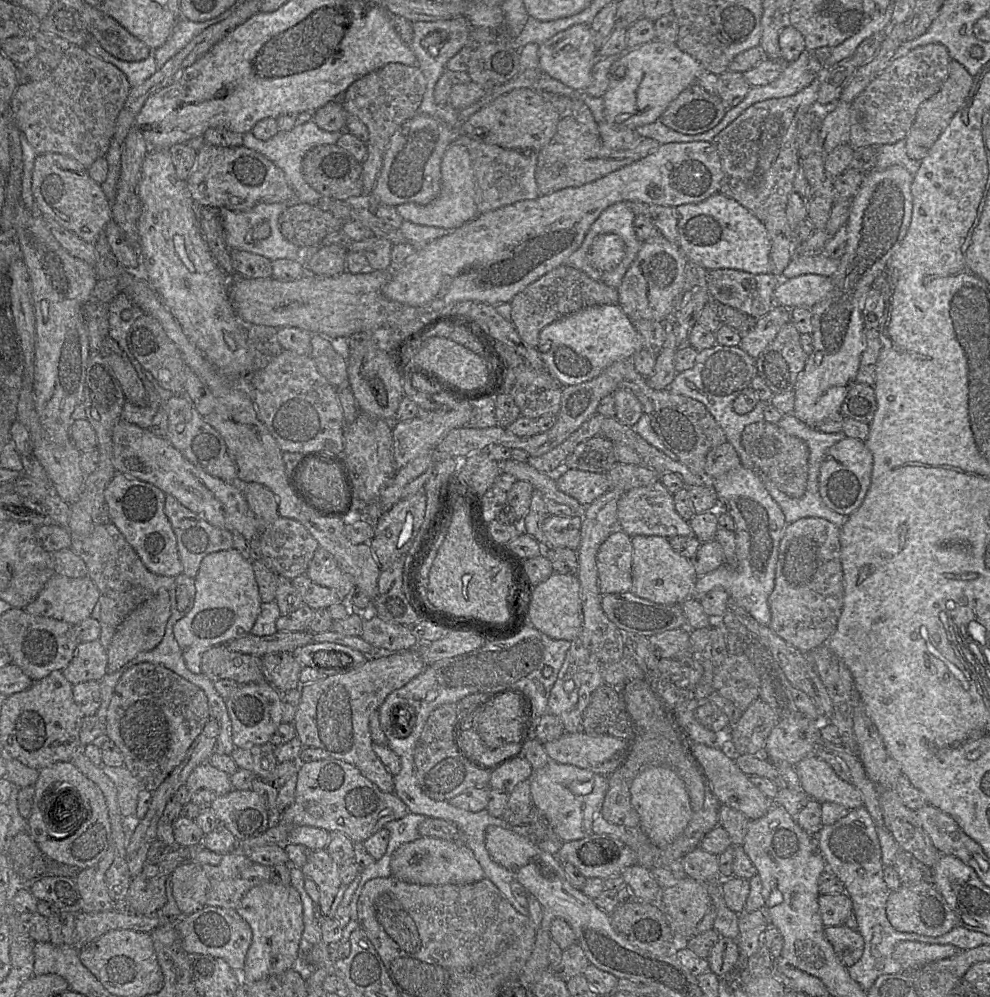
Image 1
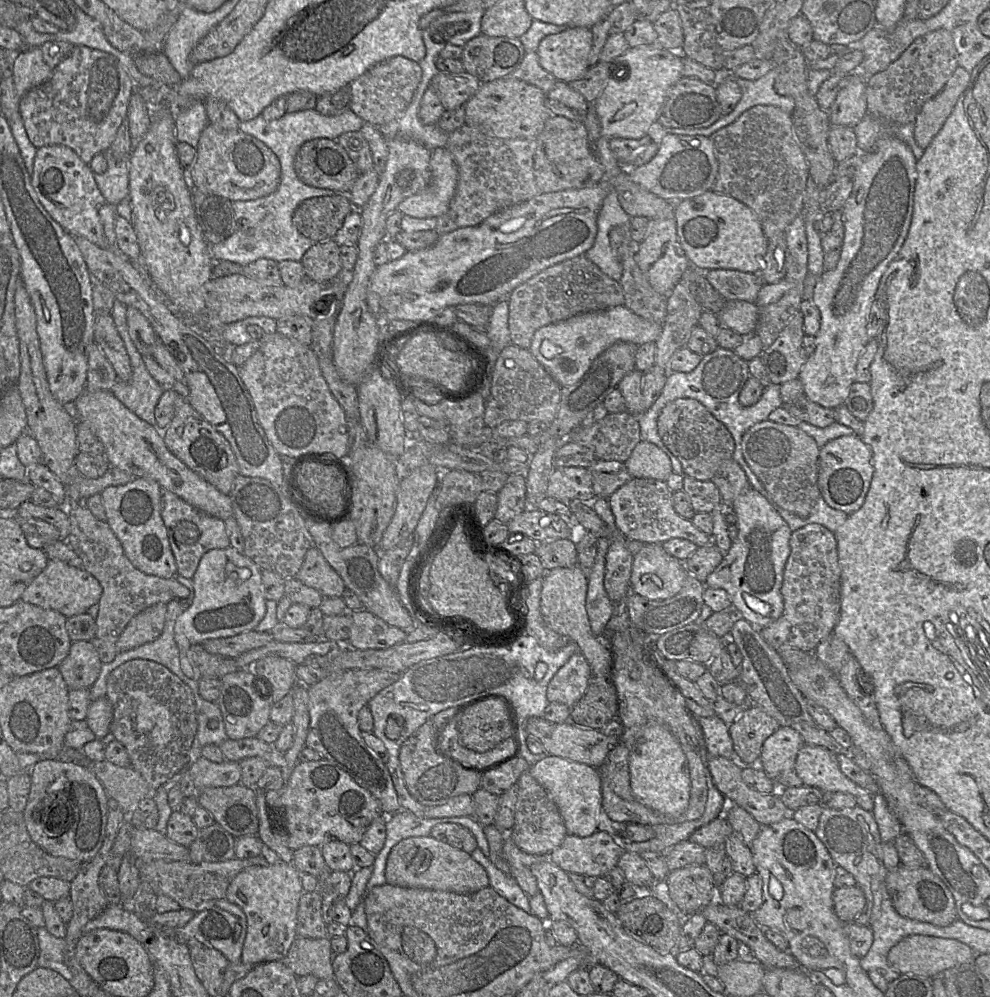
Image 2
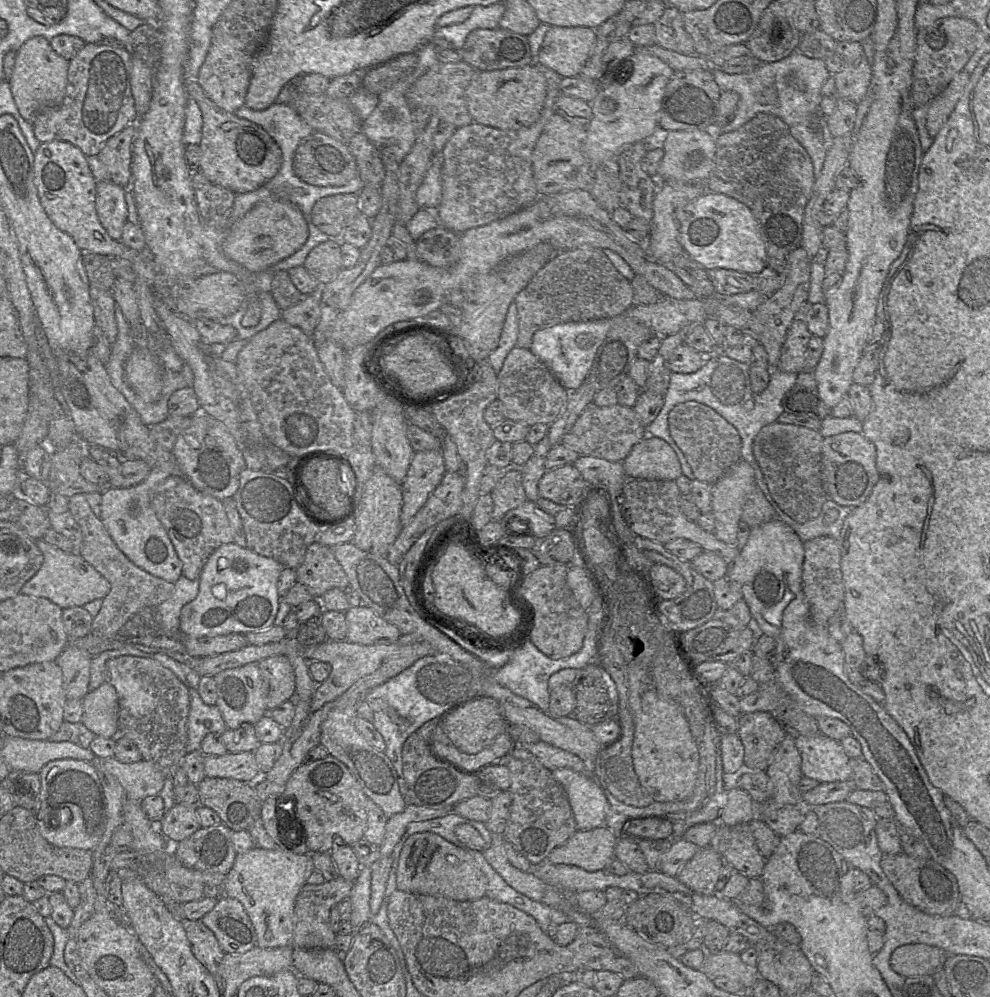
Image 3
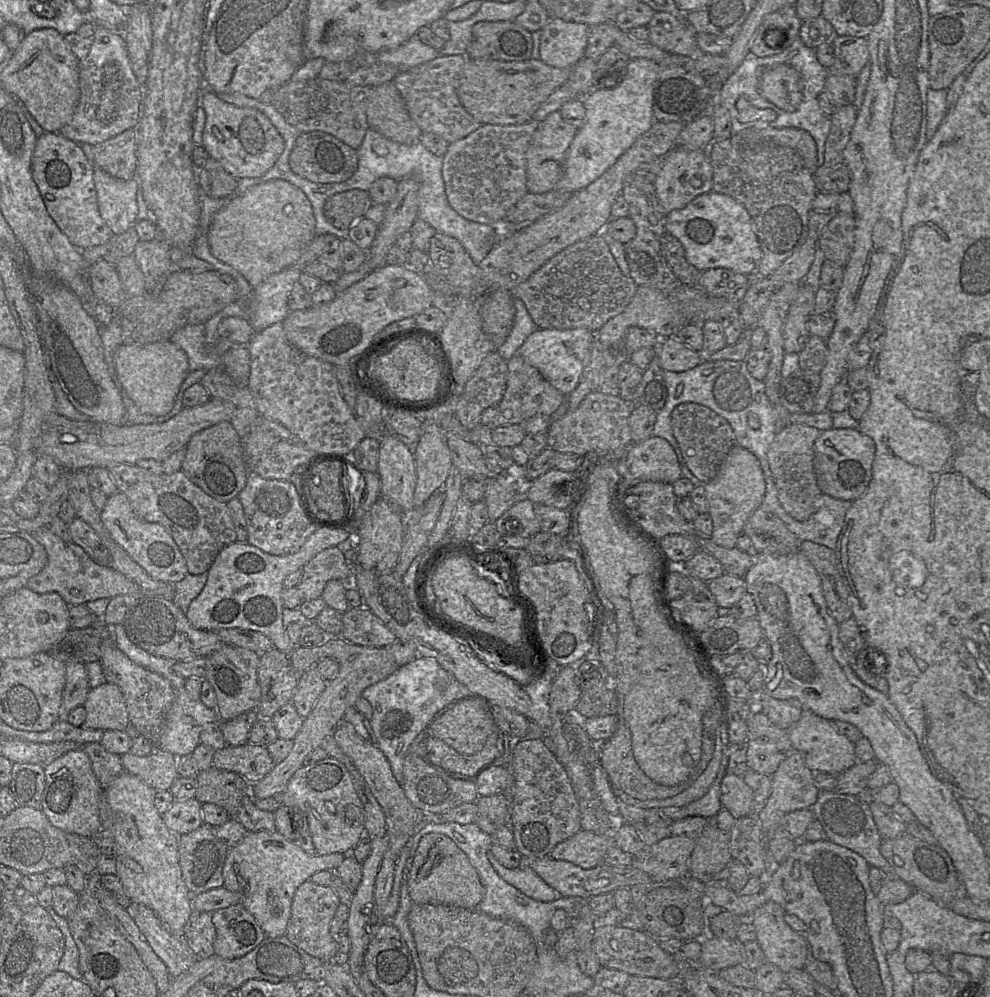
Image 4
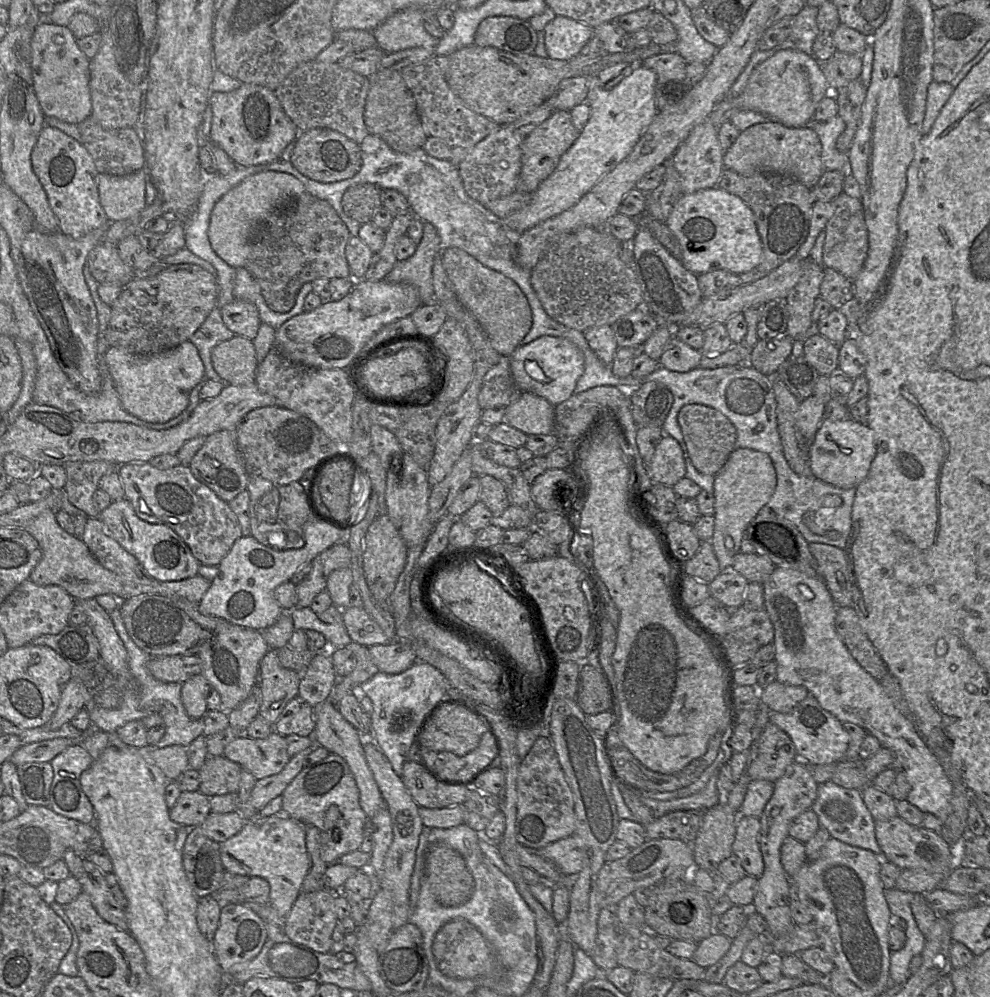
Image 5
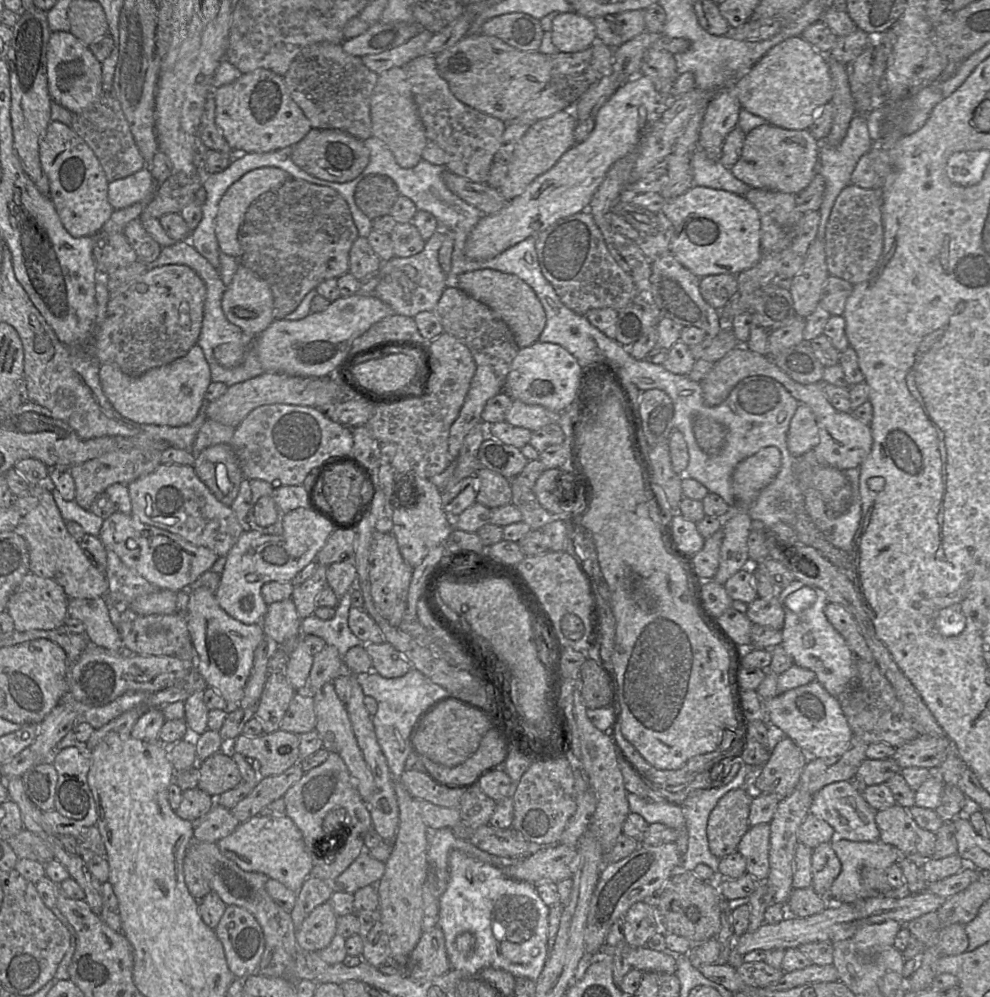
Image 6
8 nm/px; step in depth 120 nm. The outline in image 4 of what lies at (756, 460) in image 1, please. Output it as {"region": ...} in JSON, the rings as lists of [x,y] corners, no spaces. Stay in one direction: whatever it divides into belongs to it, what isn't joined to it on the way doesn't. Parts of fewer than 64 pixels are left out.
{"region":[[[789,424],[776,433],[767,453],[779,502],[791,517],[800,522],[806,521],[814,513],[814,501],[822,493],[813,465],[814,443],[820,432],[812,426]]]}

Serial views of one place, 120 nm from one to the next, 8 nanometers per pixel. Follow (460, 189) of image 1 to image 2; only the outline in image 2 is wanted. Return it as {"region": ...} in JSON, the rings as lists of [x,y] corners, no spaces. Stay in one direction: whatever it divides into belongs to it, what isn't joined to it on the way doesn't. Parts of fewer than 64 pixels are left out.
{"region":[[[446,147],[431,153],[430,180],[426,188],[403,200],[397,207],[413,218],[437,218],[449,209],[458,183],[459,171]]]}

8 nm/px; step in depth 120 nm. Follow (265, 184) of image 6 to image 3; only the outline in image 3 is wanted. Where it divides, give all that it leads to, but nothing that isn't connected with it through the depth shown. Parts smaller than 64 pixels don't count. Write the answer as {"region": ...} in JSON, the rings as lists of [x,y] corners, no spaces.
{"region":[[[280,200],[264,201],[230,224],[222,250],[233,262],[257,273],[293,255],[304,245],[308,235],[307,221],[296,205]]]}

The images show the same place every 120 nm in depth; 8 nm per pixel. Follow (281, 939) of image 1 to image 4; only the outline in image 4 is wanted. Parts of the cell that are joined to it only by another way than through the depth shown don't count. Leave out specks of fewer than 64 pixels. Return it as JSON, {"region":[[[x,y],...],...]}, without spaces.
{"region":[[[276,831],[248,832],[242,841],[230,848],[223,867],[223,886],[240,894],[241,903],[253,915],[265,935],[286,935],[296,889],[321,870],[337,869],[345,854],[307,854],[300,846]]]}

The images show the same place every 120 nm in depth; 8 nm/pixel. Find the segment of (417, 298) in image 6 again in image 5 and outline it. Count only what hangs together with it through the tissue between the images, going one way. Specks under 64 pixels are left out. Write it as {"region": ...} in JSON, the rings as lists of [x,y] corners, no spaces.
{"region":[[[429,222],[423,224],[423,236],[415,253],[406,260],[396,261],[383,280],[392,283],[414,285],[423,304],[434,301],[432,269],[435,258],[440,255],[441,239],[436,228]]]}

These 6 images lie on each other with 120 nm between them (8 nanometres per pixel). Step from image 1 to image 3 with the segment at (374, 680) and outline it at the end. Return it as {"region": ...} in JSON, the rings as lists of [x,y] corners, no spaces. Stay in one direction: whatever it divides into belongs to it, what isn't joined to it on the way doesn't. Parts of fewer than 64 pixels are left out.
{"region":[[[360,679],[343,693],[337,700],[337,706],[329,712],[321,725],[320,745],[329,755],[347,766],[366,796],[382,809],[387,818],[390,818],[402,812],[407,802],[400,793],[398,776],[389,758],[384,752],[371,746],[356,729],[357,707],[360,702],[365,701],[368,691],[368,681]]]}

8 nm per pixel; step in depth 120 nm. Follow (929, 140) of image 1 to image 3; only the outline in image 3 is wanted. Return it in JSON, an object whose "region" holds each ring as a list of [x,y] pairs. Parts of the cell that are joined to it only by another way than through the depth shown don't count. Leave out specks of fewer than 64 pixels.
{"region":[[[966,71],[959,72],[944,91],[929,103],[926,114],[926,128],[932,138],[937,136],[947,122],[969,82],[970,75]]]}

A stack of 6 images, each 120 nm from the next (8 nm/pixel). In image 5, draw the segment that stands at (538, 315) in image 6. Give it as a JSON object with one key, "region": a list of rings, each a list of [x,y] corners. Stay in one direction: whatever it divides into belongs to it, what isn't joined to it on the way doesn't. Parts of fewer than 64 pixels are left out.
{"region":[[[460,248],[442,249],[440,257],[456,298],[478,320],[491,346],[502,356],[512,355],[532,326],[531,308],[520,287]]]}

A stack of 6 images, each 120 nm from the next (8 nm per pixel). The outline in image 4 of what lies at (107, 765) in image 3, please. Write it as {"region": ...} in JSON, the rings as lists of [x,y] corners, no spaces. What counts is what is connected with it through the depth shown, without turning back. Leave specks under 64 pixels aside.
{"region":[[[160,748],[145,756],[130,752],[121,755],[124,771],[138,776],[156,791],[170,790],[178,778],[177,759],[174,754]]]}

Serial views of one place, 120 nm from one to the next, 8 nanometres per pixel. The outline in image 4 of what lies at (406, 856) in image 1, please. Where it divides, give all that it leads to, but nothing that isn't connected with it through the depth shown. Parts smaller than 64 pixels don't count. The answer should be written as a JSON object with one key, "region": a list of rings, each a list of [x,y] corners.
{"region":[[[429,833],[420,839],[406,883],[412,901],[417,904],[441,904],[474,909],[485,895],[478,872],[467,855],[452,839],[440,833]]]}

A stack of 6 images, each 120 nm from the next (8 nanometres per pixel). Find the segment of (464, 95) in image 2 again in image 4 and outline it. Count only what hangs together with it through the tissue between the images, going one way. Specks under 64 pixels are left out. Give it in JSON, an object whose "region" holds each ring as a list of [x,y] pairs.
{"region":[[[446,55],[401,70],[393,79],[411,118],[423,133],[434,133],[449,143],[468,136],[482,126],[461,104],[456,93],[457,79],[469,58],[466,55]]]}

